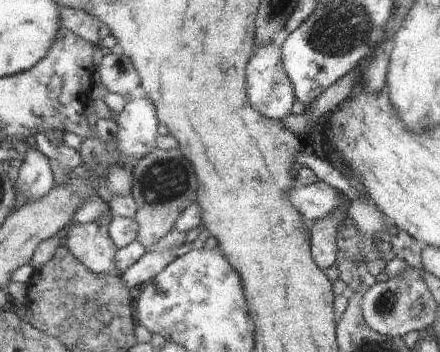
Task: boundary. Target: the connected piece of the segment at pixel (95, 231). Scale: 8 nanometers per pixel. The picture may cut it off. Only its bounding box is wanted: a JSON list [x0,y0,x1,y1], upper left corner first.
[62,213,118,275]

